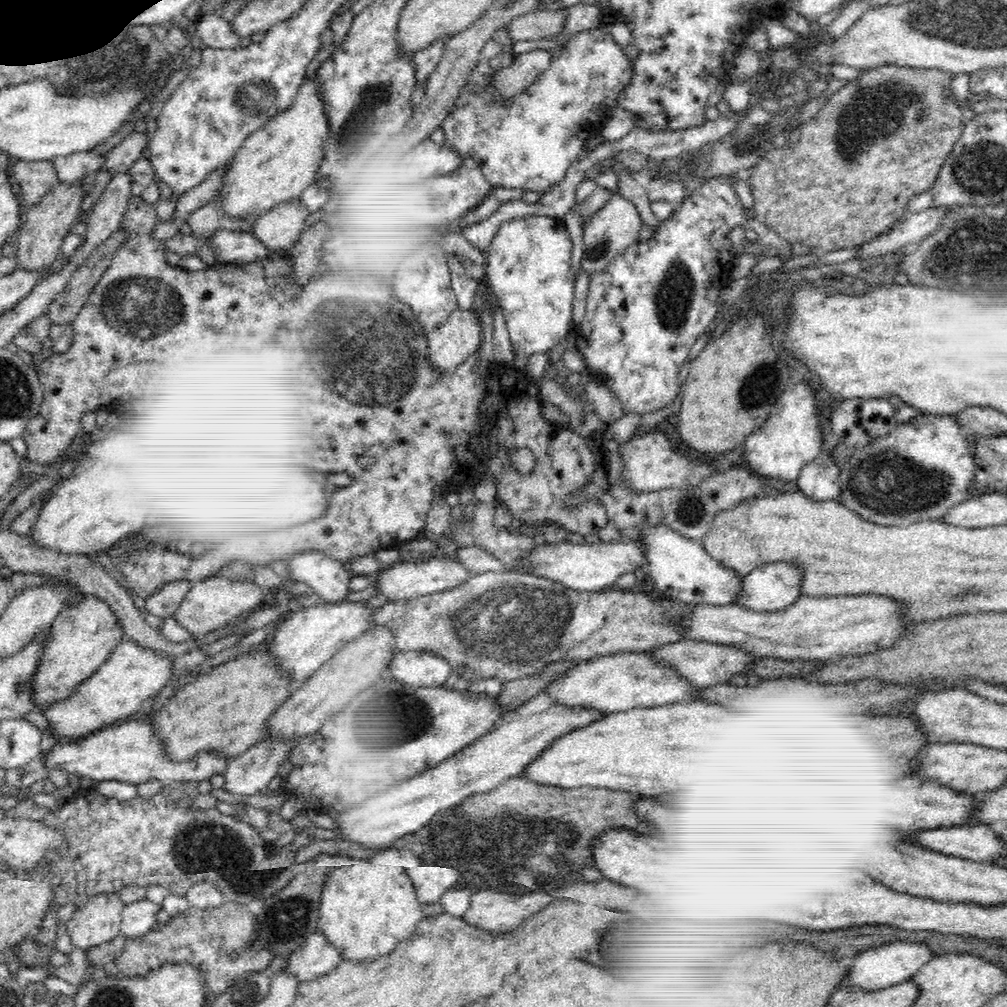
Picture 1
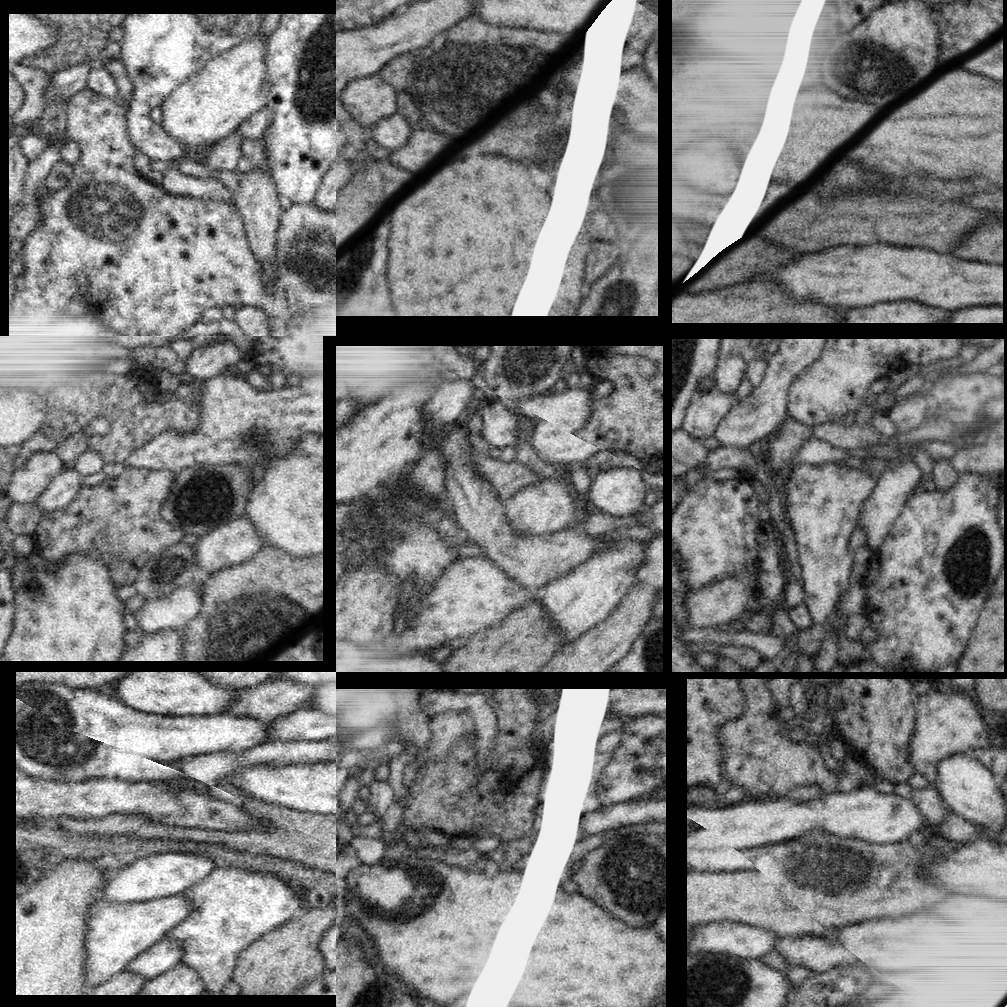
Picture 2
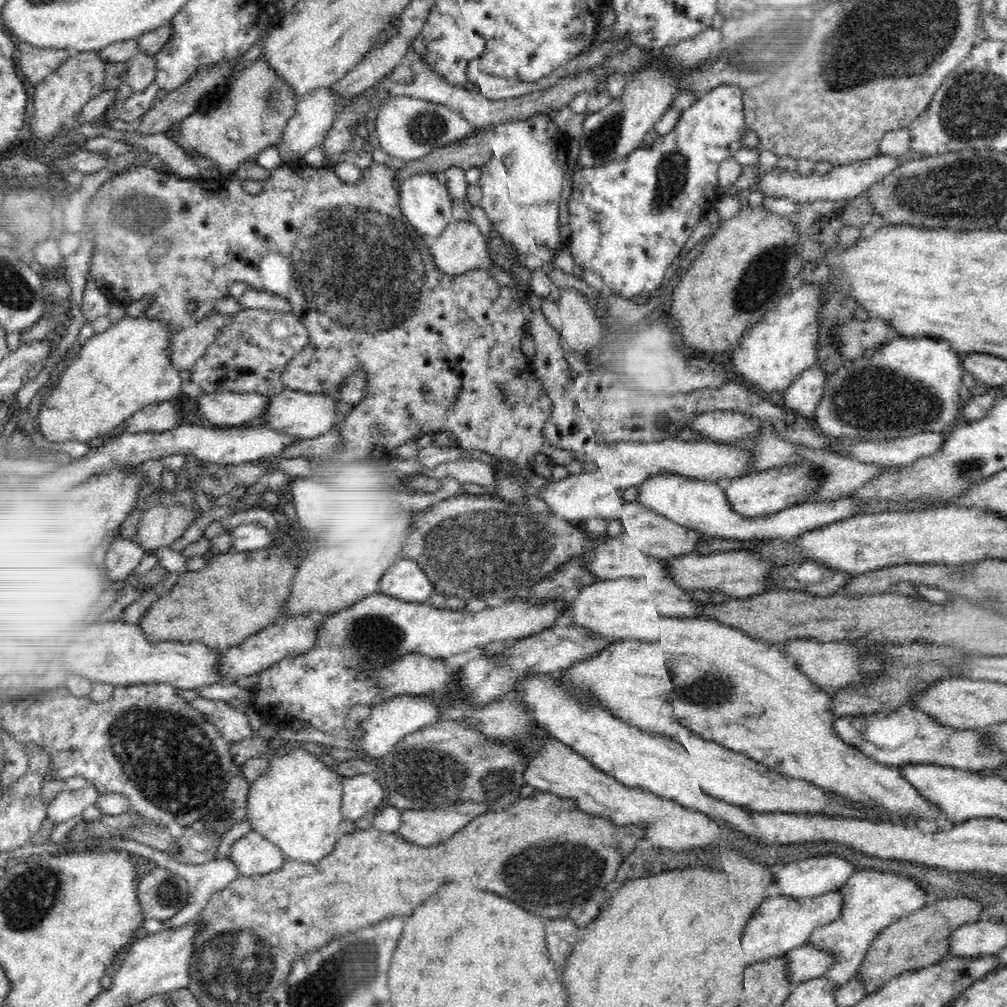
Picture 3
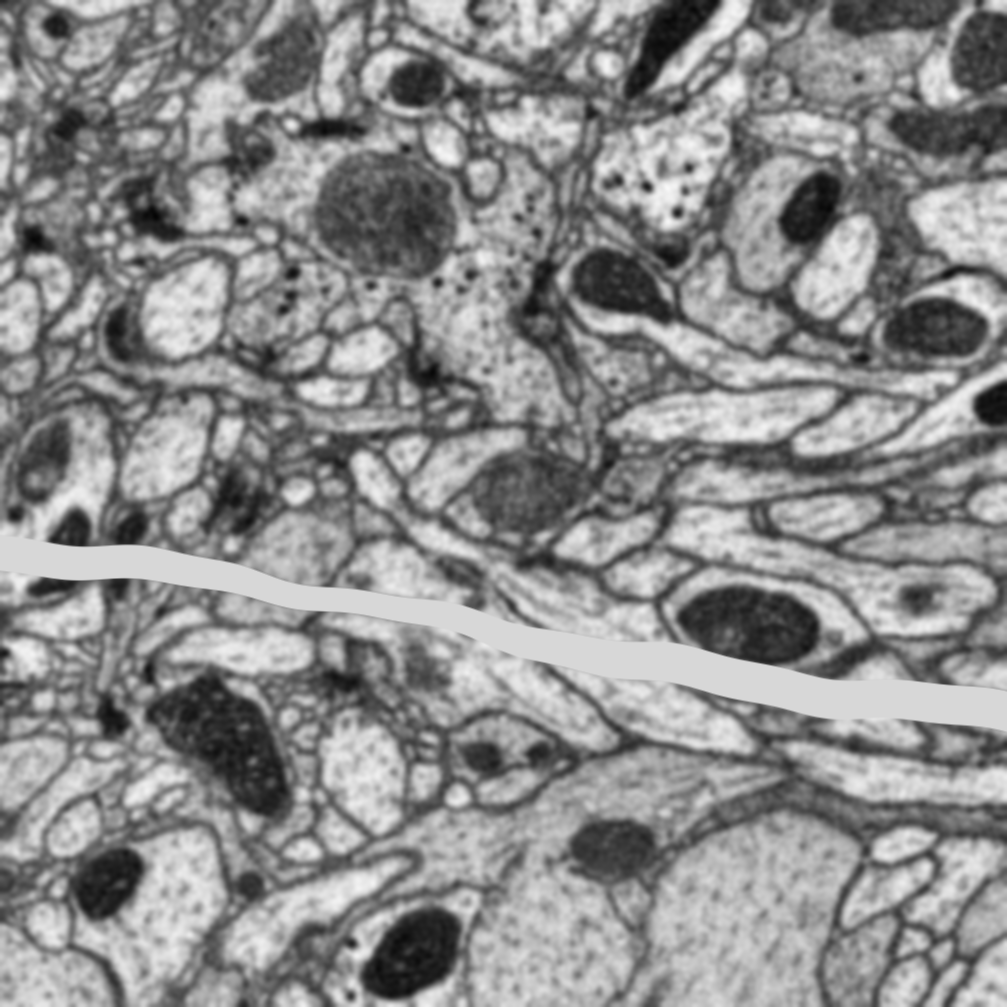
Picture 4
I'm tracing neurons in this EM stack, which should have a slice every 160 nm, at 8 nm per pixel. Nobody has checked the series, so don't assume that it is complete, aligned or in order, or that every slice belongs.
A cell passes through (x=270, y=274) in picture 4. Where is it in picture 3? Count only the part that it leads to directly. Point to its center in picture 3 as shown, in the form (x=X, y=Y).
(x=187, y=347)

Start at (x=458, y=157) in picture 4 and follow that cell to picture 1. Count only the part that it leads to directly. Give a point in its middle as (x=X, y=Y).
(x=423, y=281)

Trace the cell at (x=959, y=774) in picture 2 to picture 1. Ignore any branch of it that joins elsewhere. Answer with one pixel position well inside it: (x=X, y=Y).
(x=682, y=570)

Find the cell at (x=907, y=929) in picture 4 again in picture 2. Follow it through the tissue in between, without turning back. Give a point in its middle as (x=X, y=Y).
(x=166, y=954)

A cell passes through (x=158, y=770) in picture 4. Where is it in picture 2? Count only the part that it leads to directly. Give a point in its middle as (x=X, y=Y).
(x=63, y=490)

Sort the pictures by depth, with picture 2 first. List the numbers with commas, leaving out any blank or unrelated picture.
2, 1, 3, 4

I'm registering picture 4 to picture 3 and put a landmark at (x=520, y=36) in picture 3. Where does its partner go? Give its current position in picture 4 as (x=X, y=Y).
(x=529, y=4)

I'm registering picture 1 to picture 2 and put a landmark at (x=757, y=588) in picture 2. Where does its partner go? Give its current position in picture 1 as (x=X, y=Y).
(x=466, y=353)

